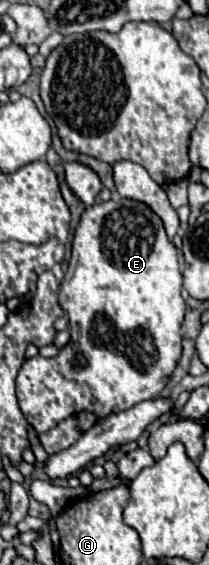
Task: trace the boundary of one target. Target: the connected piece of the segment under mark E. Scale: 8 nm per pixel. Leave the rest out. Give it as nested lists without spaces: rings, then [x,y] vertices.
[[[122,198],[122,202],[102,202],[102,204],[94,204],[90,208],[84,210],[80,224],[74,232],[74,240],[72,240],[72,258],[68,262],[68,270],[64,274],[64,280],[60,284],[60,308],[64,312],[68,312],[68,324],[70,324],[70,342],[60,348],[58,356],[54,358],[42,358],[36,356],[32,360],[26,360],[24,366],[18,372],[16,378],[16,396],[18,396],[18,404],[20,410],[24,412],[28,424],[34,426],[34,430],[38,434],[52,430],[56,424],[60,424],[60,420],[66,420],[68,416],[78,416],[78,414],[86,414],[92,412],[98,422],[106,420],[112,412],[118,410],[128,410],[134,404],[148,400],[148,398],[156,398],[164,386],[170,382],[174,368],[182,356],[182,322],[184,322],[184,312],[186,312],[186,304],[182,300],[182,276],[180,276],[180,264],[178,264],[178,252],[174,248],[174,244],[166,238],[162,220],[142,202],[134,202],[128,198]]]

